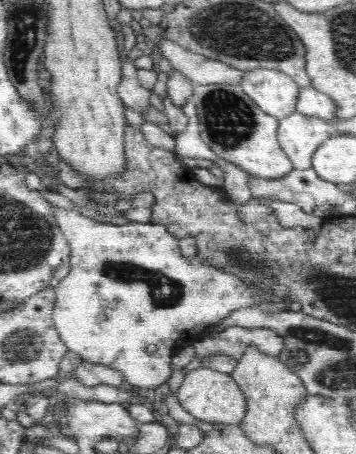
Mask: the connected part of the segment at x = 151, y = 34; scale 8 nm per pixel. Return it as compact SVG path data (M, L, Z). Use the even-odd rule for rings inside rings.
M159 25L142 28L142 35L146 37L147 45L158 45L162 56L170 62L173 70L188 77L195 85L239 84L246 73L180 48L178 43L166 38Z

